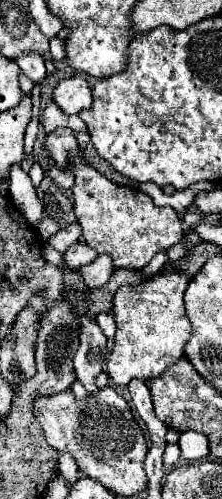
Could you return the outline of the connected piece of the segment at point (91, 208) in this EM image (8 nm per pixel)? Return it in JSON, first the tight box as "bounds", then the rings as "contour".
{"bounds":[45,128,184,270],"contour":[[[69,128],[53,130],[45,140],[45,148],[55,158],[55,164],[59,168],[73,166],[75,172],[75,184],[71,188],[75,202],[73,210],[77,222],[83,228],[83,238],[91,248],[95,248],[97,254],[109,254],[113,258],[115,268],[141,270],[151,262],[155,252],[169,250],[182,239],[184,232],[182,221],[173,208],[159,208],[147,194],[113,184],[97,170],[83,164],[83,158],[77,152],[79,146],[73,136],[73,130]]]}

